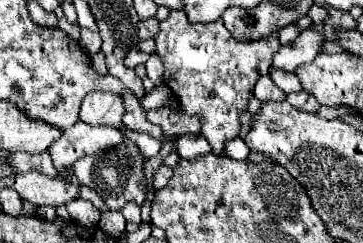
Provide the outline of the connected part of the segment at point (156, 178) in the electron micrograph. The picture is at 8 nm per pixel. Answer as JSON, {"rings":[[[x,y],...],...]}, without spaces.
{"rings":[[[161,165],[161,167],[155,171],[155,175],[153,175],[153,187],[155,187],[155,189],[163,189],[163,187],[169,183],[171,175],[173,175],[173,169]]]}

